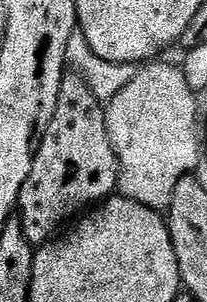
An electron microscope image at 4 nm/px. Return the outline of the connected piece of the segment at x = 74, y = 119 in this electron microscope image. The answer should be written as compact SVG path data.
M69 70L58 88L58 109L38 145L30 177L22 185L18 217L26 237L33 245L52 242L67 219L75 220L93 205L115 196L119 186L120 158L110 141L105 104L91 91L86 77Z

